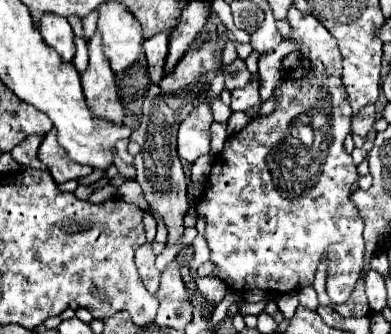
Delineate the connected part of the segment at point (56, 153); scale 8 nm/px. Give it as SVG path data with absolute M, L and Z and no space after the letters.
M55 129L49 131L41 145L39 145L39 161L43 165L47 165L49 173L53 175L55 183L65 183L69 179L77 179L77 177L85 177L89 175L93 169L89 169L89 165L77 165L75 161L69 161L65 149L61 149L61 145L57 143L55 137Z

